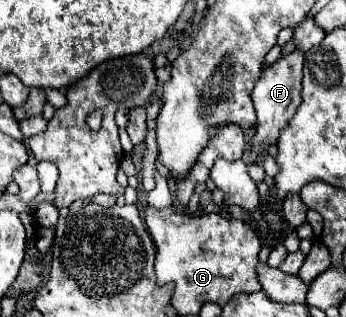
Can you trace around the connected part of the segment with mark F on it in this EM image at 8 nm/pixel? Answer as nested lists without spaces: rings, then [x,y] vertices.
[[[296,47],[288,53],[284,53],[276,63],[264,67],[254,91],[252,101],[258,115],[256,133],[252,137],[252,149],[254,151],[266,151],[268,145],[274,145],[278,141],[280,131],[290,123],[292,115],[296,113],[296,107],[300,105],[300,81],[302,81],[302,65],[304,65],[304,51],[296,51]]]

